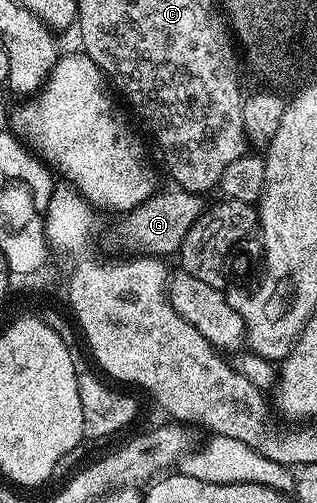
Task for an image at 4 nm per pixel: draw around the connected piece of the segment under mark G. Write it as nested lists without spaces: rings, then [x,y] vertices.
[[[172,185],[171,190],[156,189],[150,198],[122,215],[123,220],[115,228],[115,242],[131,256],[174,255],[185,240],[189,228],[203,215],[204,199],[192,190]]]

